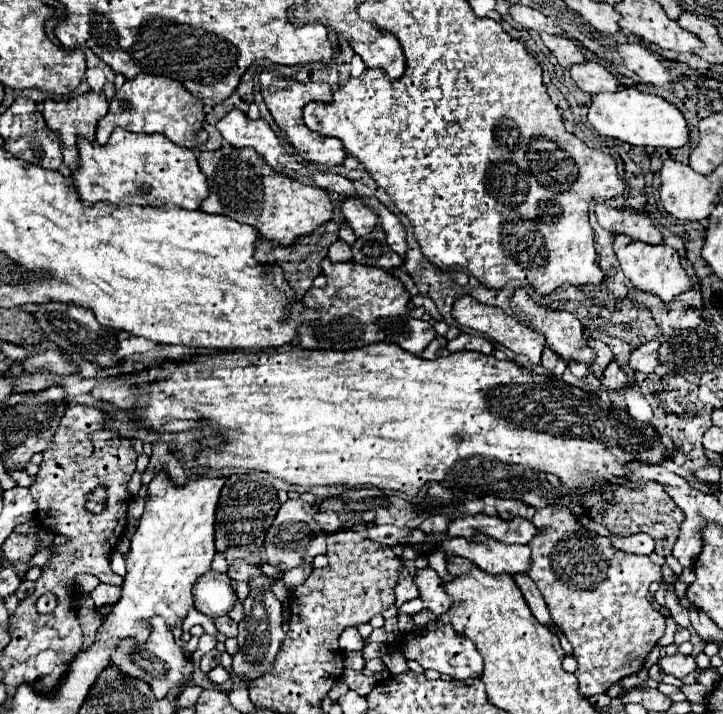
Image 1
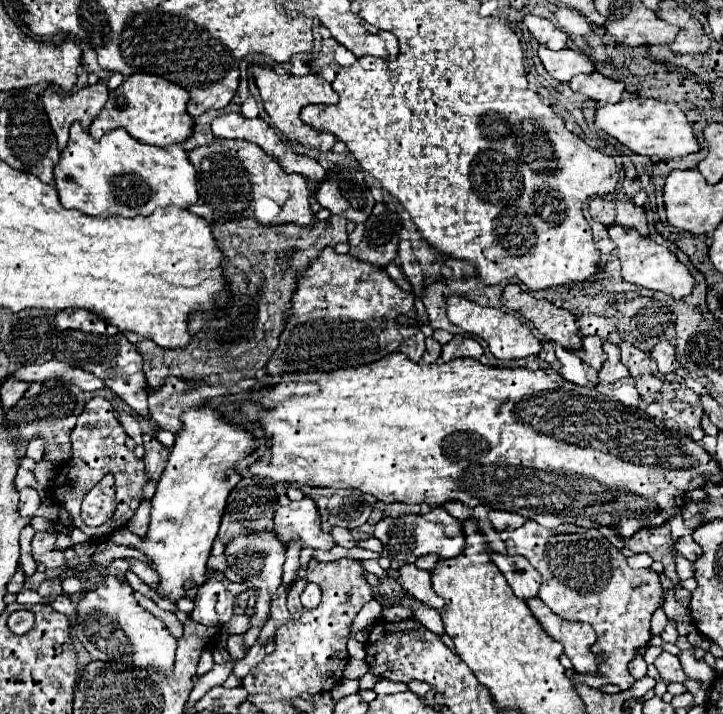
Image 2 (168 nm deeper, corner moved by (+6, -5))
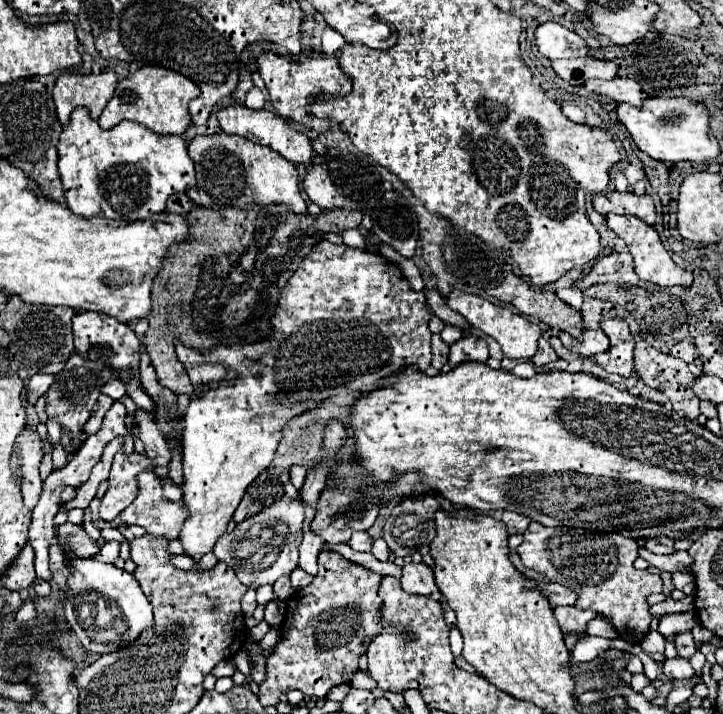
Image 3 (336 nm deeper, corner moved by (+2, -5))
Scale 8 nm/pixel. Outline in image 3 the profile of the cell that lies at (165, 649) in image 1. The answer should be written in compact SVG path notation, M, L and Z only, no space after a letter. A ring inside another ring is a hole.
M73 558L65 600L65 618L71 630L79 636L81 644L95 654L119 652L121 646L135 642L143 630L153 628L153 608L143 596L139 582L133 574L113 566L103 564L93 558L77 560Z

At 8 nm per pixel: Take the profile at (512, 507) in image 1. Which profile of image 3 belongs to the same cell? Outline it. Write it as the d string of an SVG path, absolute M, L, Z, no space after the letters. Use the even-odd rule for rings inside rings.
M503 512L503 524L507 526L509 534L523 534L525 528L529 526L529 518L527 516L519 516L515 512Z

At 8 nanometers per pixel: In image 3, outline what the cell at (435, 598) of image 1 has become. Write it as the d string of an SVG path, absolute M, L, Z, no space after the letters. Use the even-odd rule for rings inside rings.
M405 564L403 566L403 576L401 576L401 586L405 592L409 594L419 594L419 596L427 596L431 600L441 602L443 594L439 592L435 578L433 578L433 570L429 566L421 564Z

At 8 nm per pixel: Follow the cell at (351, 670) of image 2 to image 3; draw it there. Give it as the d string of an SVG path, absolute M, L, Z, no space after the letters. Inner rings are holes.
M359 669L354 674L354 677L350 682L350 686L356 689L370 690L377 687L377 684L368 674Z

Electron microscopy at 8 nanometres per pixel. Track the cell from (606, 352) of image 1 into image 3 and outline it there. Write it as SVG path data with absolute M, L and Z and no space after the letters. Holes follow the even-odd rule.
M585 330L583 332L583 340L573 340L569 334L559 332L559 340L573 352L581 354L581 356L595 356L599 352L607 352L609 350L609 338L603 334L603 330Z

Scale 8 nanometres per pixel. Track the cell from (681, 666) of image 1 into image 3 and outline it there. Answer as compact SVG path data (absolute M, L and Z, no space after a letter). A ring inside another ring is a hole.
M679 656L665 660L665 662L661 664L661 670L663 670L663 674L665 674L667 678L673 678L673 680L689 680L689 678L695 674L695 670L691 668L689 660L679 658Z

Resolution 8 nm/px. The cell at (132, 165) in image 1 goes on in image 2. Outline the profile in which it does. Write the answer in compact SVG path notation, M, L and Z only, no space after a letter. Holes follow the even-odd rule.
M81 124L71 126L69 144L61 152L61 158L55 166L55 188L59 192L59 200L65 208L75 208L89 216L147 216L155 208L161 206L181 206L189 208L193 202L197 202L197 178L195 168L187 158L187 152L183 148L169 146L169 148L157 148L151 144L141 144L139 140L133 140L123 128L117 128L113 132L107 132L101 136L101 140L93 140L87 130L81 128Z

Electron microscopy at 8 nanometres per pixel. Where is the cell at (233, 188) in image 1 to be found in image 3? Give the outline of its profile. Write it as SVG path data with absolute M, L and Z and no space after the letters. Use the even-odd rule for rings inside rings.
M217 132L213 136L195 136L187 150L197 170L197 188L193 192L187 192L187 196L197 206L205 206L211 210L231 206L249 210L255 204L285 204L295 214L307 214L307 202L301 194L297 168L271 148L253 144L239 136Z

